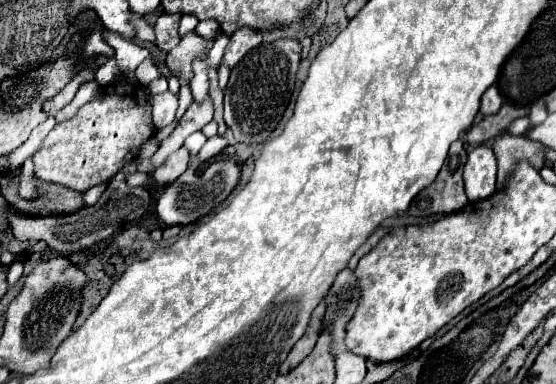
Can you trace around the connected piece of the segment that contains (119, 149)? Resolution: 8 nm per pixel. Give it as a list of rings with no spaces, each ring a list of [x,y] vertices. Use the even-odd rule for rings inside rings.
[[[120,80],[108,86],[96,100],[82,106],[78,114],[62,124],[56,124],[44,140],[44,146],[34,156],[36,176],[44,182],[60,184],[70,190],[86,192],[88,188],[108,182],[124,162],[138,156],[140,146],[154,134],[152,108],[140,84]]]

